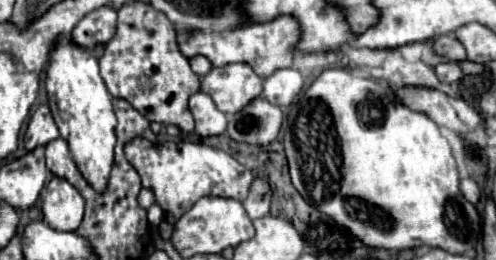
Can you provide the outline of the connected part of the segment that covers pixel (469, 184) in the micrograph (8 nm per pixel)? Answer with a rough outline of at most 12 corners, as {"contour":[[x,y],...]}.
{"contour":[[472,178],[460,180],[464,198],[472,204],[478,202],[480,192]]}

